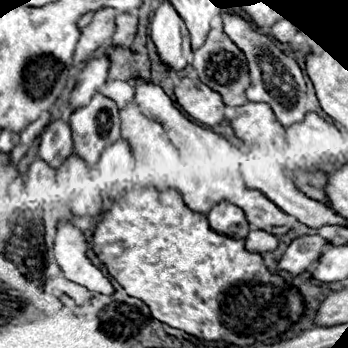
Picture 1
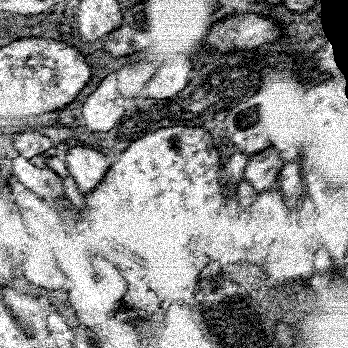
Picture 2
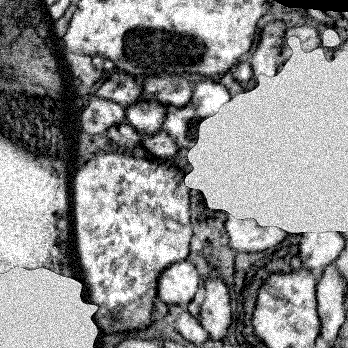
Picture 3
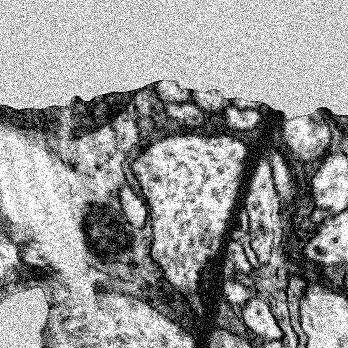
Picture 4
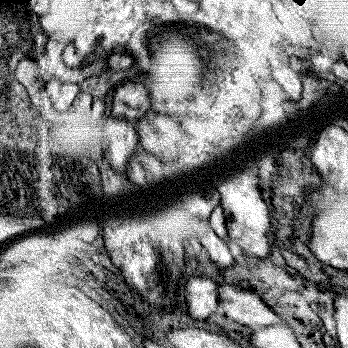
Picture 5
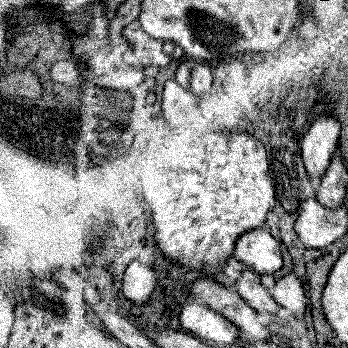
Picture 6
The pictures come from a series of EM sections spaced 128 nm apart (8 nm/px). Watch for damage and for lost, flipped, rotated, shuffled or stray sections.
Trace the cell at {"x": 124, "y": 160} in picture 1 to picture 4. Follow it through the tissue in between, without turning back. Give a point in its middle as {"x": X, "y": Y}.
{"x": 239, "y": 121}

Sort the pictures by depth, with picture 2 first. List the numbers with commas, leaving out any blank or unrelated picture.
2, 6, 3, 5, 4, 1

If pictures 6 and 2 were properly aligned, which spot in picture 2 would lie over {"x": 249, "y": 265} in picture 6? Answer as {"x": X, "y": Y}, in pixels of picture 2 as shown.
{"x": 65, "y": 174}

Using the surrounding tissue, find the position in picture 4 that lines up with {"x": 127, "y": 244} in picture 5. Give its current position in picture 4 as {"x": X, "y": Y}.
{"x": 182, "y": 254}

